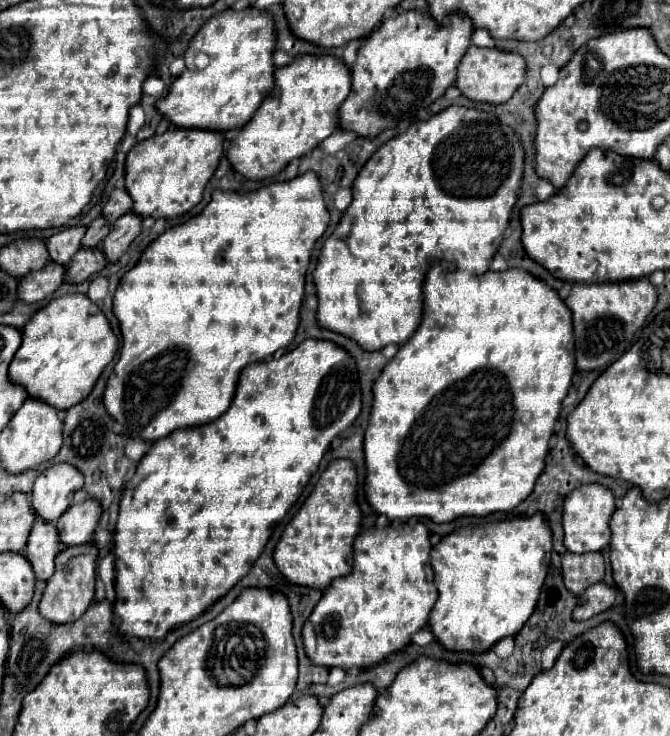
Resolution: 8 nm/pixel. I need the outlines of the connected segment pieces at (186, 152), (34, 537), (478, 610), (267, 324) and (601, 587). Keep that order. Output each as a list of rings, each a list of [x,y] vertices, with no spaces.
[[[168,128],[160,136],[138,142],[126,156],[124,188],[132,198],[132,212],[142,218],[178,218],[194,208],[224,154],[222,142],[220,132],[182,128]]]
[[[34,522],[26,542],[26,558],[32,564],[36,580],[48,580],[54,574],[54,558],[58,554],[58,530],[50,522]]]
[[[540,512],[530,518],[512,518],[490,522],[486,526],[466,526],[444,536],[430,552],[438,600],[430,612],[428,626],[436,640],[450,652],[486,652],[498,640],[516,636],[536,606],[540,588],[548,572],[550,552],[550,528],[546,526],[546,520]]]
[[[304,172],[288,182],[274,182],[270,186],[264,186],[260,190],[248,192],[248,194],[236,194],[236,192],[220,192],[216,190],[212,194],[210,204],[192,220],[174,226],[166,230],[162,236],[158,236],[146,252],[140,256],[138,264],[126,272],[118,284],[118,290],[114,294],[114,316],[120,322],[122,332],[122,350],[120,358],[114,366],[112,376],[108,378],[106,390],[104,390],[104,406],[108,414],[122,426],[122,436],[126,438],[140,438],[144,442],[154,442],[160,438],[170,436],[178,428],[194,428],[202,426],[206,422],[214,422],[218,414],[224,414],[230,406],[230,398],[234,396],[234,386],[238,382],[238,374],[244,366],[252,362],[260,362],[271,358],[278,348],[286,348],[296,334],[298,328],[298,314],[304,298],[304,276],[310,264],[310,252],[316,244],[316,240],[324,234],[326,226],[330,222],[324,198],[322,198],[322,186],[314,172]]]
[[[598,582],[598,584],[586,588],[584,594],[578,596],[578,604],[576,604],[574,612],[572,612],[572,618],[578,620],[578,622],[588,620],[588,618],[608,610],[614,604],[614,598],[616,598],[614,588],[610,588],[604,582]]]

